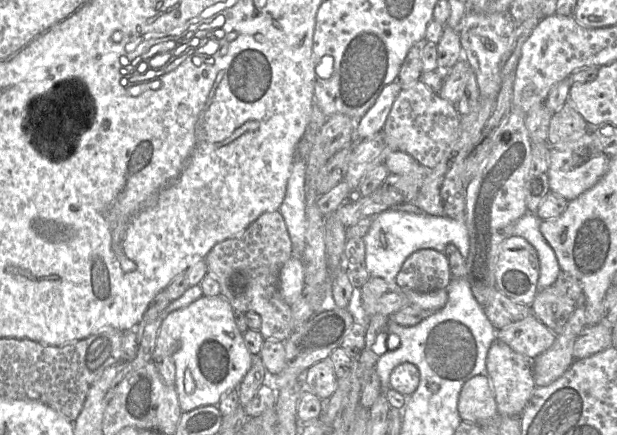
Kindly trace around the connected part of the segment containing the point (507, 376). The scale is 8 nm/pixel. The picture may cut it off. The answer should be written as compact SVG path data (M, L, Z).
M498 339L489 349L486 359L486 375L492 385L498 408L498 417L521 417L536 385L533 377L532 360L515 352Z

